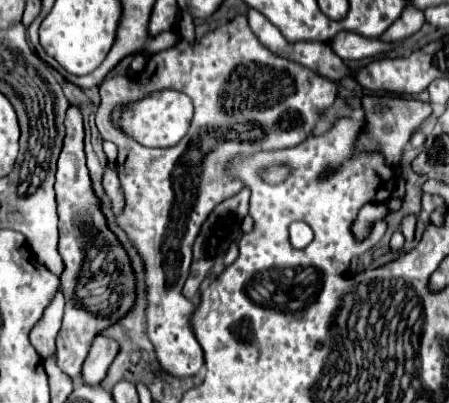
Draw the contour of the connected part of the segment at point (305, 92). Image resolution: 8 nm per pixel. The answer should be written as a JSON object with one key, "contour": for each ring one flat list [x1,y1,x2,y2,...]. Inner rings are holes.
{"contour":[[236,16,236,18,230,20,228,24,218,26,216,30,208,32,206,36,202,36,200,40,196,40,194,44,188,42,188,40,180,40,180,42,176,42,172,48,152,54,152,56,148,58,146,68,144,68,138,76,128,78,127,68,138,54,139,52,136,52,124,58,118,64,117,69,114,69,104,82,100,84,100,98,102,98,102,102,100,102,98,112,96,112,96,126,98,126,98,130,100,130,100,134,102,134,104,140,112,140,112,142,118,146,116,170,118,170,118,180,120,180,120,188,122,188,122,194,124,194,124,208,122,208,122,212,120,212,120,216,118,216,118,224,120,224,122,230,130,236,130,240,136,244,136,248,138,248,138,252,140,252,140,256,144,258,144,264,146,264,148,336,150,336,150,340,152,340,152,344,154,344,154,348,156,348,156,354,160,356,160,364,164,364,164,368,168,368,168,372,176,372,176,376,194,376,194,374,202,368,204,356,202,356,202,346,198,344,198,340,196,340,196,336,194,336,194,330,192,330,192,326,190,326,196,306,182,294,182,288,184,288,184,282,186,282,186,278,188,278,188,268,190,268,190,262,192,262,192,244,194,244,194,240,196,240,196,236,198,236,198,232,200,232,200,224,204,224,204,220,208,218,208,212,212,212,212,208,214,208,216,204,220,204,222,200,234,196,236,192,240,192,240,190,244,188,244,184,242,184,240,180,230,178,230,176,224,174,224,164,226,164,232,156,236,156,236,154,240,154,240,152,244,152,244,150,276,150,276,148,286,148,286,146,296,146,296,144,300,144,302,140,306,140,306,138,312,134,312,130,314,130,314,126,318,124,322,112,324,112,328,106,332,106,332,102,334,102,336,96,338,96,338,88,336,88,336,82,332,82,332,80,320,76,320,74,312,72,310,68,304,68,302,64,296,64,296,62,290,62,290,60,282,60,280,56,268,52,268,48,264,48,264,46,254,38,254,34,252,34,252,30,250,30,250,26,248,26,248,22,246,22,246,16],[154,88,174,88,174,90,180,90,180,92,184,92,184,94,192,100,192,104,194,104,192,126,190,126,188,134,178,142,178,146,170,146,170,148,146,148,146,146,140,146,134,138,130,138,130,136,124,134,122,130,118,130,116,124,112,122,112,110,114,110,114,108,126,106,126,104,134,104,134,102,138,102,138,100,150,96,150,94,154,92]]}

